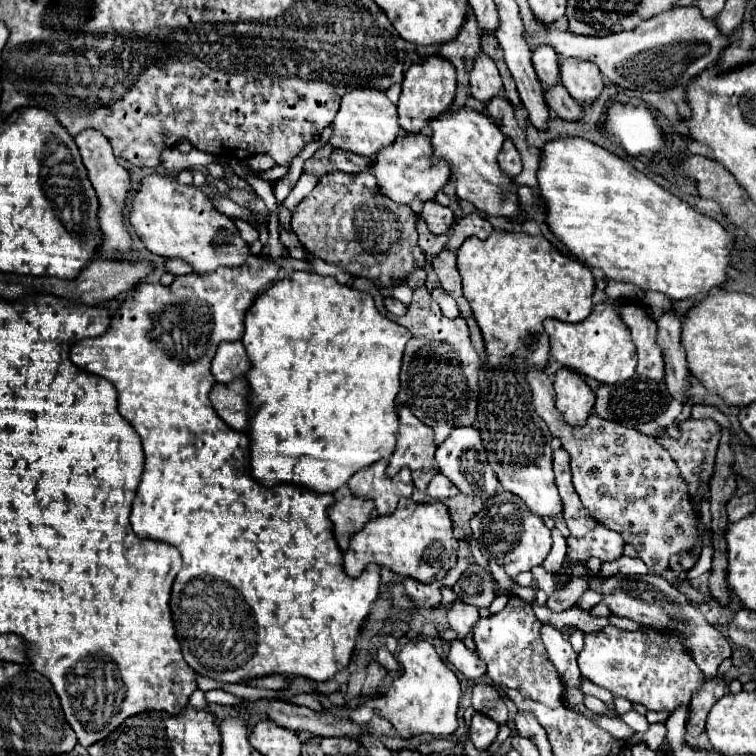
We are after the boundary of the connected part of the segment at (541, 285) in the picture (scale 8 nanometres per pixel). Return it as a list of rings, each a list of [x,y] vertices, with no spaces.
[[[494,231],[486,241],[478,241],[478,237],[468,237],[456,255],[458,255],[458,273],[462,277],[464,297],[468,299],[474,317],[482,329],[488,353],[486,365],[482,367],[480,399],[478,399],[478,423],[484,447],[488,451],[488,463],[498,475],[500,485],[506,491],[516,493],[526,503],[530,513],[542,519],[556,519],[558,515],[562,515],[562,499],[554,485],[554,473],[552,473],[552,447],[550,447],[552,435],[530,403],[530,387],[524,381],[524,371],[528,365],[538,365],[538,367],[548,365],[550,355],[548,355],[548,335],[542,327],[544,319],[552,317],[568,323],[580,323],[590,315],[596,279],[586,263],[572,259],[570,255],[564,255],[544,235]]]

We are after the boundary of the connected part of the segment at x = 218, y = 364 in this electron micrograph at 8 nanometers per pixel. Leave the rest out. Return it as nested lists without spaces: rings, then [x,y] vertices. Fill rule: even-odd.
[[[240,341],[222,343],[212,359],[212,375],[218,383],[230,383],[250,371],[250,359]]]

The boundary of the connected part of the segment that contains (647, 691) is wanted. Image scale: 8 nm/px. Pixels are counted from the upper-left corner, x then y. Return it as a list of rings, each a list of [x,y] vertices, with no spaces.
[[[608,625],[602,631],[588,633],[584,649],[578,655],[578,665],[582,677],[594,685],[608,689],[614,697],[624,697],[634,705],[640,703],[648,711],[674,713],[676,707],[690,705],[690,697],[694,697],[696,689],[706,681],[704,673],[694,665],[686,645],[678,641],[678,633],[658,633],[650,627],[622,631]]]

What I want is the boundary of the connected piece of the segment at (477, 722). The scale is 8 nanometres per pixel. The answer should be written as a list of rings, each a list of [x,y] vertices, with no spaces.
[[[474,713],[472,723],[470,723],[470,739],[476,745],[476,749],[480,749],[480,751],[486,749],[496,739],[496,733],[498,733],[496,721],[490,721],[490,717],[486,717],[486,715]]]

